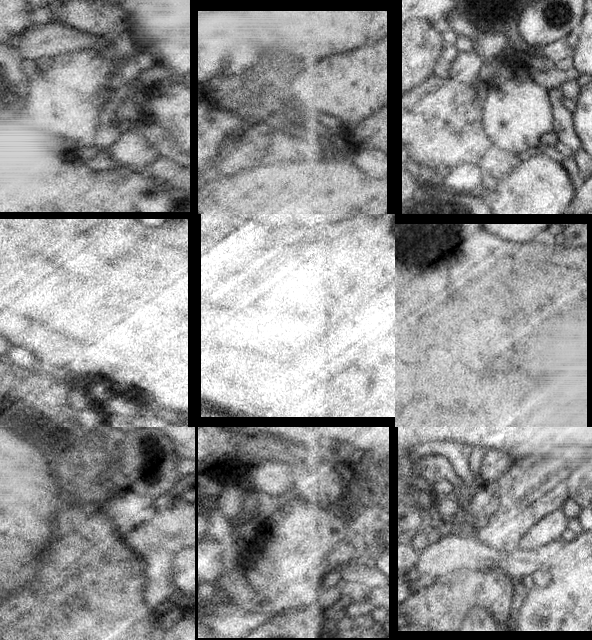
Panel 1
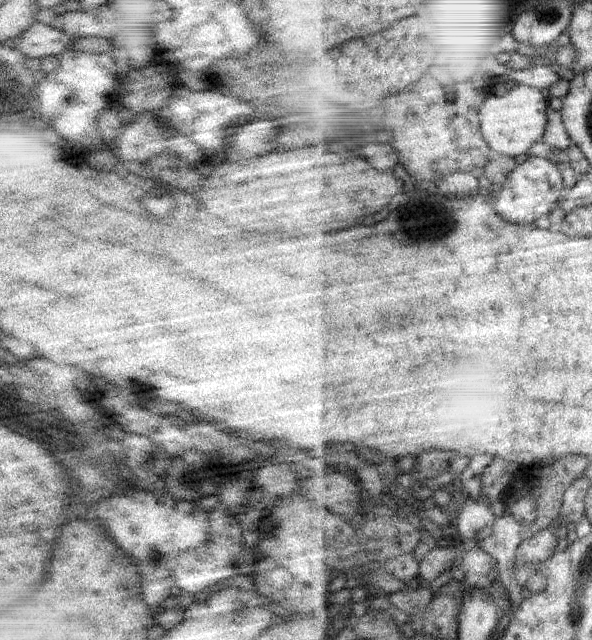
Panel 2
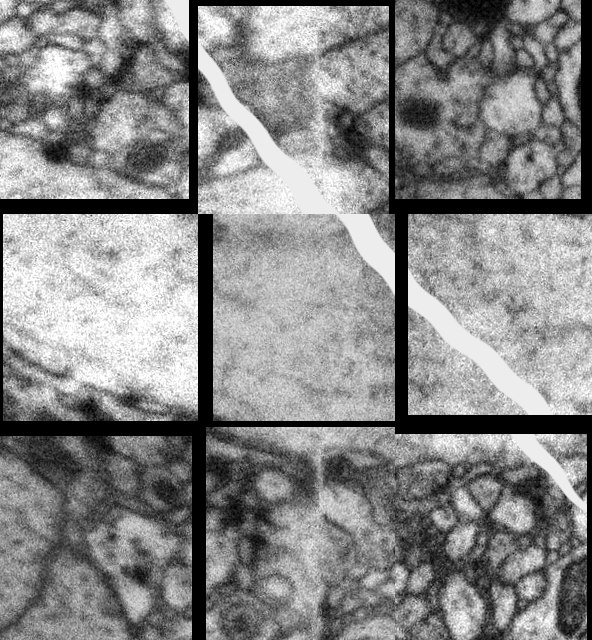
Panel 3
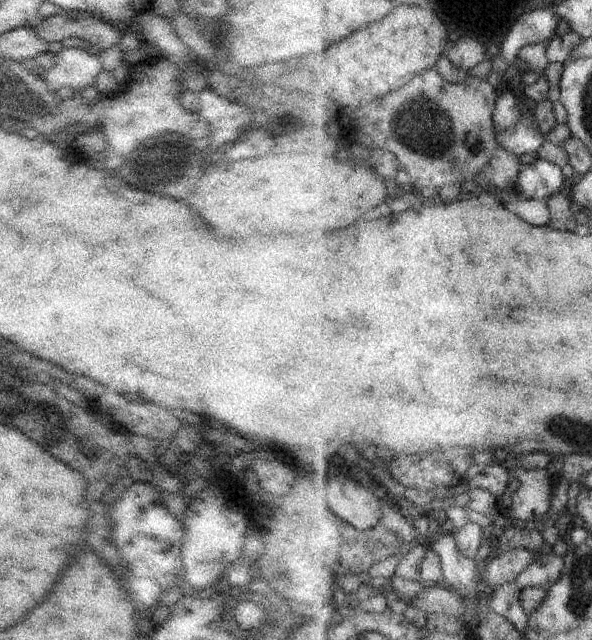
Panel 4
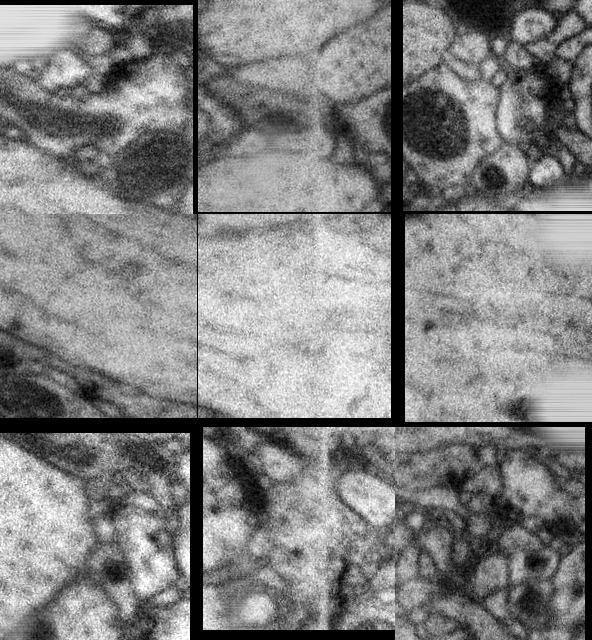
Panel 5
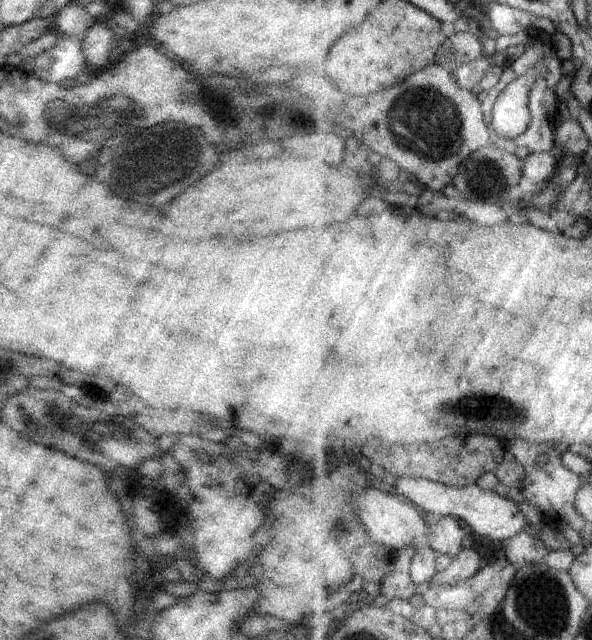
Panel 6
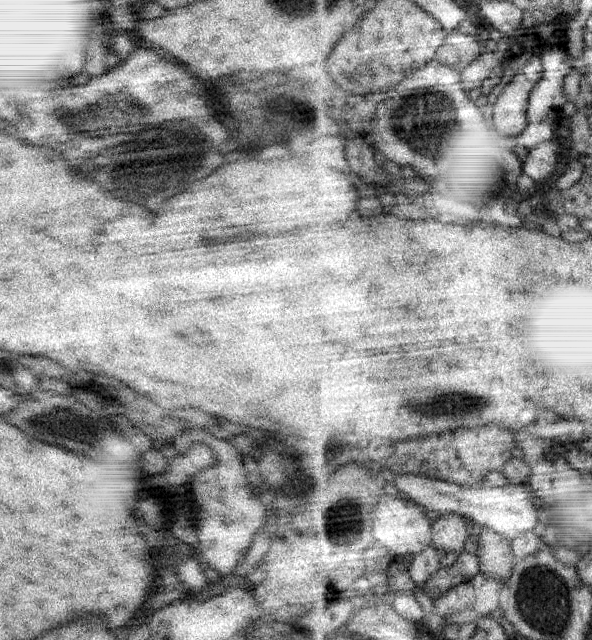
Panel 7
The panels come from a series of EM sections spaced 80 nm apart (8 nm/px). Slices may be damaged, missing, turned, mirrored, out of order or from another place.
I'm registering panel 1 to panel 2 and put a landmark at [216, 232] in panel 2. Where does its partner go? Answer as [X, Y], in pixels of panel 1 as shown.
[219, 222]

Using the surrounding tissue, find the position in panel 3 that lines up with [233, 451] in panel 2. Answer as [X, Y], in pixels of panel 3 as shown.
[232, 459]

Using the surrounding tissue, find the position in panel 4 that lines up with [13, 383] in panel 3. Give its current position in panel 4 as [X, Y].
[22, 379]

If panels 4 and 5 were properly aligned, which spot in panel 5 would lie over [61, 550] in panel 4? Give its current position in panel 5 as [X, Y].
[53, 556]

